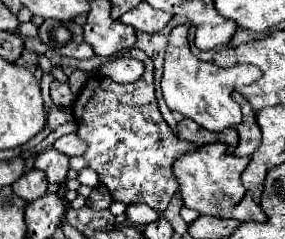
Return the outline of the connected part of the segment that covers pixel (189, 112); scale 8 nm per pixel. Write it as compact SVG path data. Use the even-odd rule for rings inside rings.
M188 24L176 26L170 34L170 42L164 56L164 76L162 76L162 96L172 112L180 112L184 118L198 122L210 132L222 132L226 128L238 126L242 122L240 106L232 100L234 88L240 84L254 84L262 72L256 66L238 64L232 68L220 68L212 62L202 62L190 52L188 46Z

